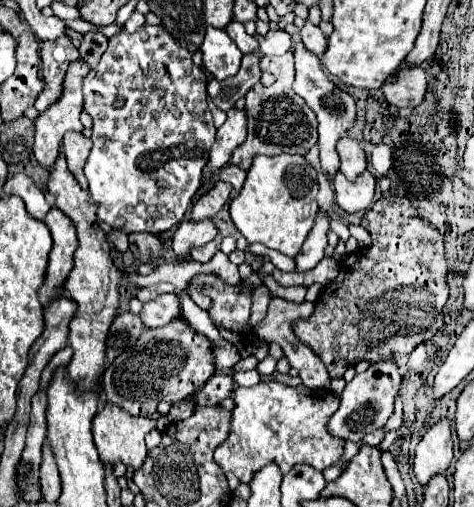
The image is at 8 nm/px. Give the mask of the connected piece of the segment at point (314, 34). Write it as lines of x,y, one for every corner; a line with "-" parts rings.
308,20
304,24
304,28
302,28
302,42
316,56
322,56
326,52
326,46
328,46
322,30
318,26
314,26
312,22
308,22

